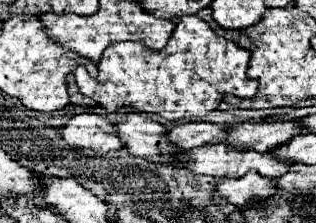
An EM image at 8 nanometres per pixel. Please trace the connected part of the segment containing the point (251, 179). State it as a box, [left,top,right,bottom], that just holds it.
[217,171,275,207]

